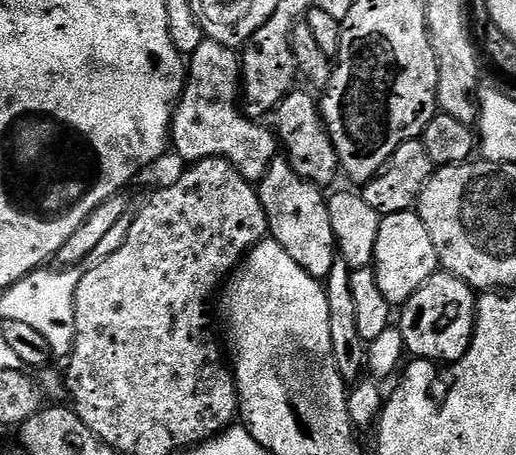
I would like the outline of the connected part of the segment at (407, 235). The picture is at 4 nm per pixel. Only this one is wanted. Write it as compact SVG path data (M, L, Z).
M414 210L380 218L373 270L385 301L392 305L406 303L413 293L417 293L417 289L421 289L421 285L425 285L425 281L429 281L429 277L440 270L439 254L433 245L433 237L429 237L429 229L425 229L421 217Z

